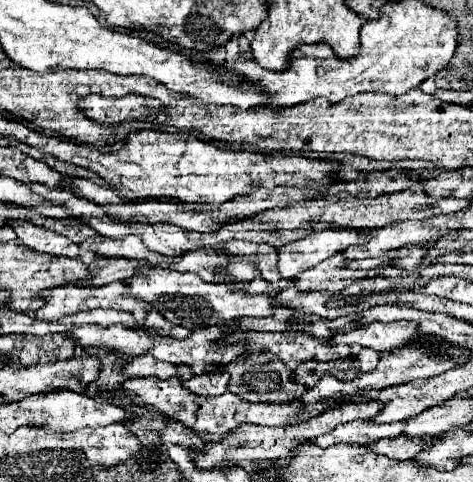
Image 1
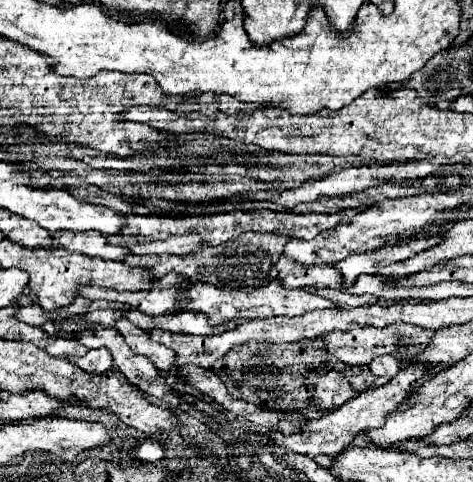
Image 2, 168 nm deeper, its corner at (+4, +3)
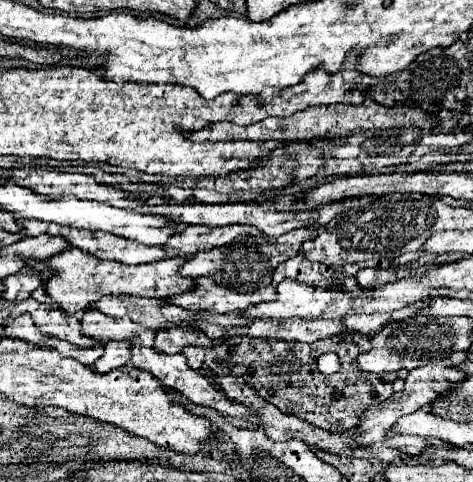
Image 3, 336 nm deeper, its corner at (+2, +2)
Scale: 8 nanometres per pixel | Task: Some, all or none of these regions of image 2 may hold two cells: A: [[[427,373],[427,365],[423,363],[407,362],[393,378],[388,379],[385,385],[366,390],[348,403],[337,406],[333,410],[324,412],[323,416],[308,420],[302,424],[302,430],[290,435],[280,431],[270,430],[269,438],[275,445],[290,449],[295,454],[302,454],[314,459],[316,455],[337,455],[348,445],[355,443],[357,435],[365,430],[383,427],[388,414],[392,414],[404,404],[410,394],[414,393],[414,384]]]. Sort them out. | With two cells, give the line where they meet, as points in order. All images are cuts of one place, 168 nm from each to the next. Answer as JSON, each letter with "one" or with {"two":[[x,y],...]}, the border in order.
{"A":"one"}

